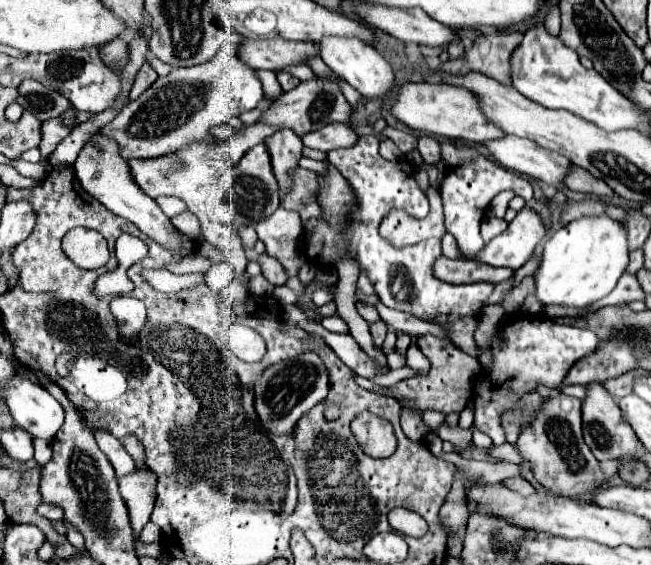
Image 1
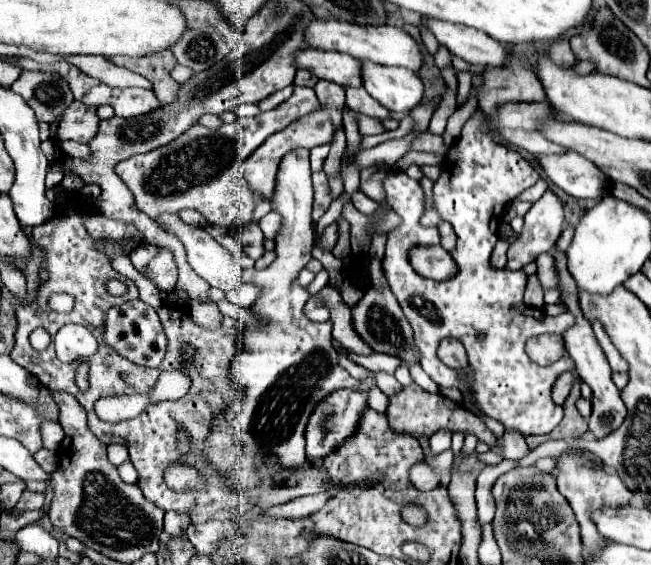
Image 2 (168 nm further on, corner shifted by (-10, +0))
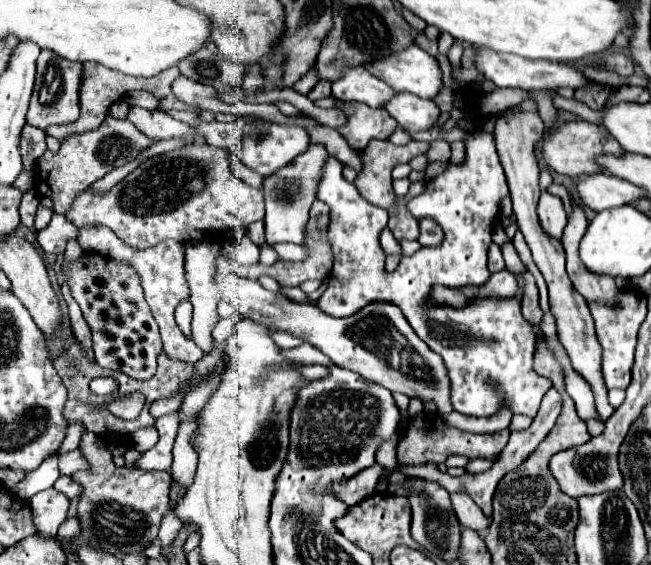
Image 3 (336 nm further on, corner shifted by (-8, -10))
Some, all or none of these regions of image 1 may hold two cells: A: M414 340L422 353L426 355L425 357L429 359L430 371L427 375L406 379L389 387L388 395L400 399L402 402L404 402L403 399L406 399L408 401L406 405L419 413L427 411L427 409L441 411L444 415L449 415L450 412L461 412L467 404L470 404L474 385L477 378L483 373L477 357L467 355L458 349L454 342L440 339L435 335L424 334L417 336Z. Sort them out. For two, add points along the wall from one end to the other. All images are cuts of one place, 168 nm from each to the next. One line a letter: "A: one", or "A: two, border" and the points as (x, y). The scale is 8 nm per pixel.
A: one

